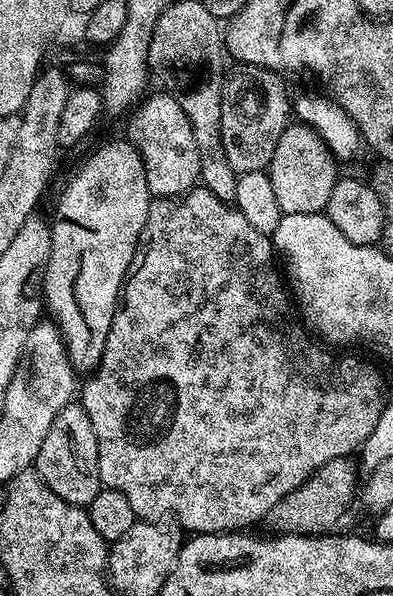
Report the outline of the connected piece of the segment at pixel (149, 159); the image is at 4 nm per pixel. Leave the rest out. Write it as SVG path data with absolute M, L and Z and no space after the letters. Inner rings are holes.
M169 92L161 93L165 94L150 93L132 111L134 114L131 141L140 152L145 165L150 195L154 199L179 198L198 185L201 177L199 148L191 132L191 120L187 120L187 112L183 112L177 97Z

